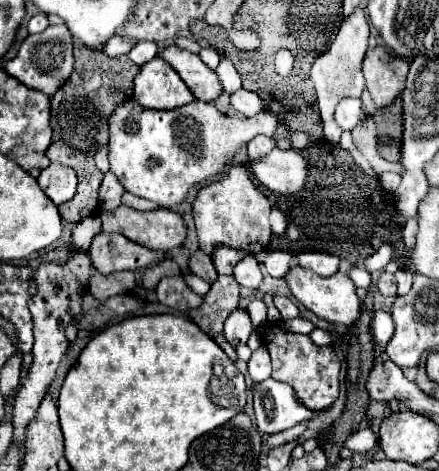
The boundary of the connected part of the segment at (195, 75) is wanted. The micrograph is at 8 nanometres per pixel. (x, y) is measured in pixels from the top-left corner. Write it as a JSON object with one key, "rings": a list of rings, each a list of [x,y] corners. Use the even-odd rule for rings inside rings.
{"rings":[[[168,46],[158,52],[186,82],[192,94],[202,102],[214,102],[222,94],[222,84],[214,70],[210,70],[198,54],[180,50],[178,46]]]}

